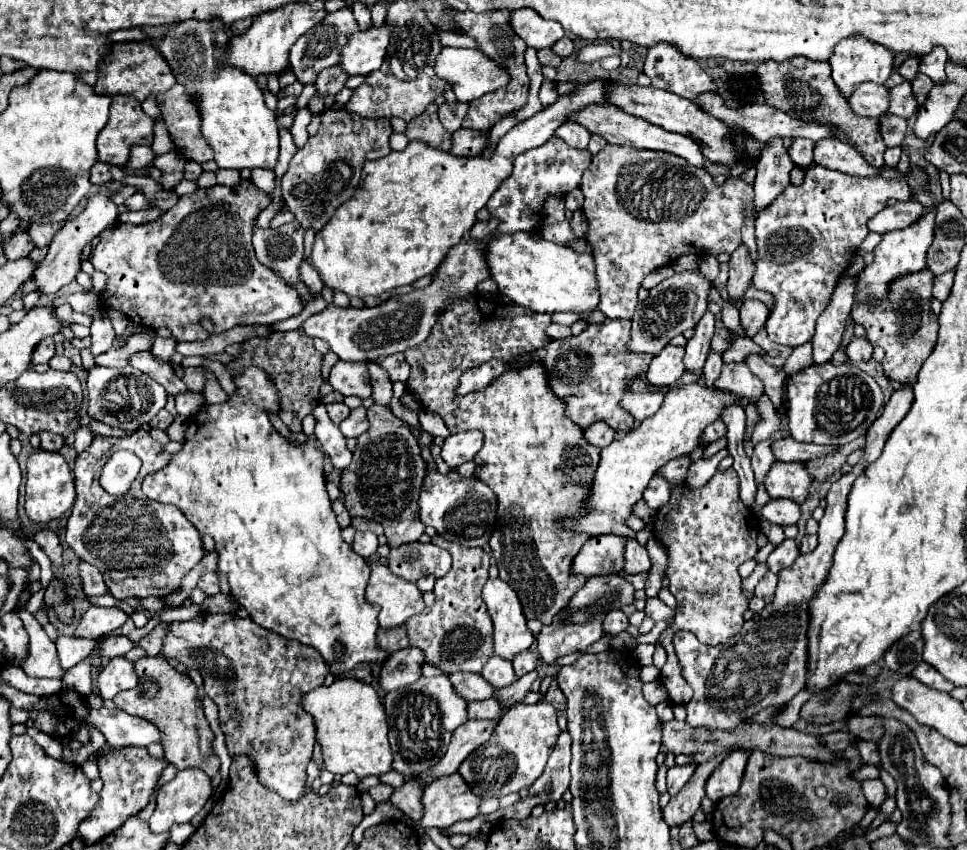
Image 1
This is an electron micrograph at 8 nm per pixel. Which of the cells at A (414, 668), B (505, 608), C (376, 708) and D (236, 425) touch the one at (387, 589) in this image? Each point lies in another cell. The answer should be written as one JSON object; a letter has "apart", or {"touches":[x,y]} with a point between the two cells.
{"A":"apart","B":"apart","C":"apart","D":{"touches":[368,601]}}

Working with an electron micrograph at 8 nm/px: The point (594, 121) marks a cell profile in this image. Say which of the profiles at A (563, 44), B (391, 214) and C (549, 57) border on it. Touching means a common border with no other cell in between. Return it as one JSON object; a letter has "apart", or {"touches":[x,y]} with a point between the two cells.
{"A":"apart","B":{"touches":[587,106]},"C":"apart"}

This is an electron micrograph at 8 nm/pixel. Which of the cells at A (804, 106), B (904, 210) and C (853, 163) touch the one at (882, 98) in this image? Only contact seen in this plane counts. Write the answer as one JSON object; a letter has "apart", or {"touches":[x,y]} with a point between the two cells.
{"A":{"touches":[858,114]},"B":"apart","C":"apart"}

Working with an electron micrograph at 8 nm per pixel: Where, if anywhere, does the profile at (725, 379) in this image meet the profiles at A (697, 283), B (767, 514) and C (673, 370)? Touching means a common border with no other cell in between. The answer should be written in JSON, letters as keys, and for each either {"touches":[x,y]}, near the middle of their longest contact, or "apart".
{"A":"apart","B":"apart","C":"apart"}

